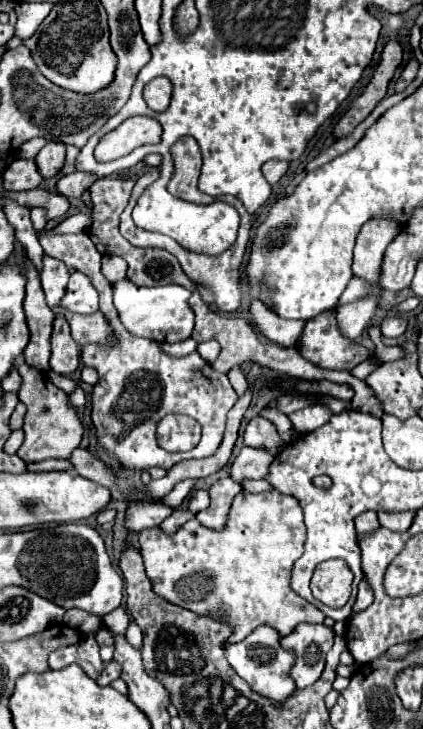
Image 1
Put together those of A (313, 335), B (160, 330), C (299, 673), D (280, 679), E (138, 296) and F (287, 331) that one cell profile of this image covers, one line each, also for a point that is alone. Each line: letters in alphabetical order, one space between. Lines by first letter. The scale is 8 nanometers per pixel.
A
B E
C
D
F

